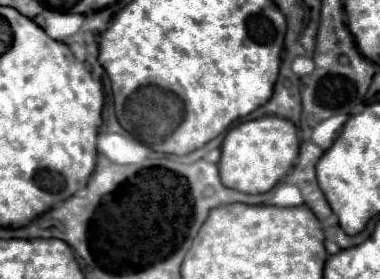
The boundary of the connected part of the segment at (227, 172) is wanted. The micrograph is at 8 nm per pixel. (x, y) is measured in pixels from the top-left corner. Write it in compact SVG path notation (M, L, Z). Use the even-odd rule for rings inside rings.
M266 115L252 121L242 121L234 125L222 141L220 157L220 177L230 189L242 193L266 193L270 191L294 165L298 157L300 139L292 121L276 115Z

